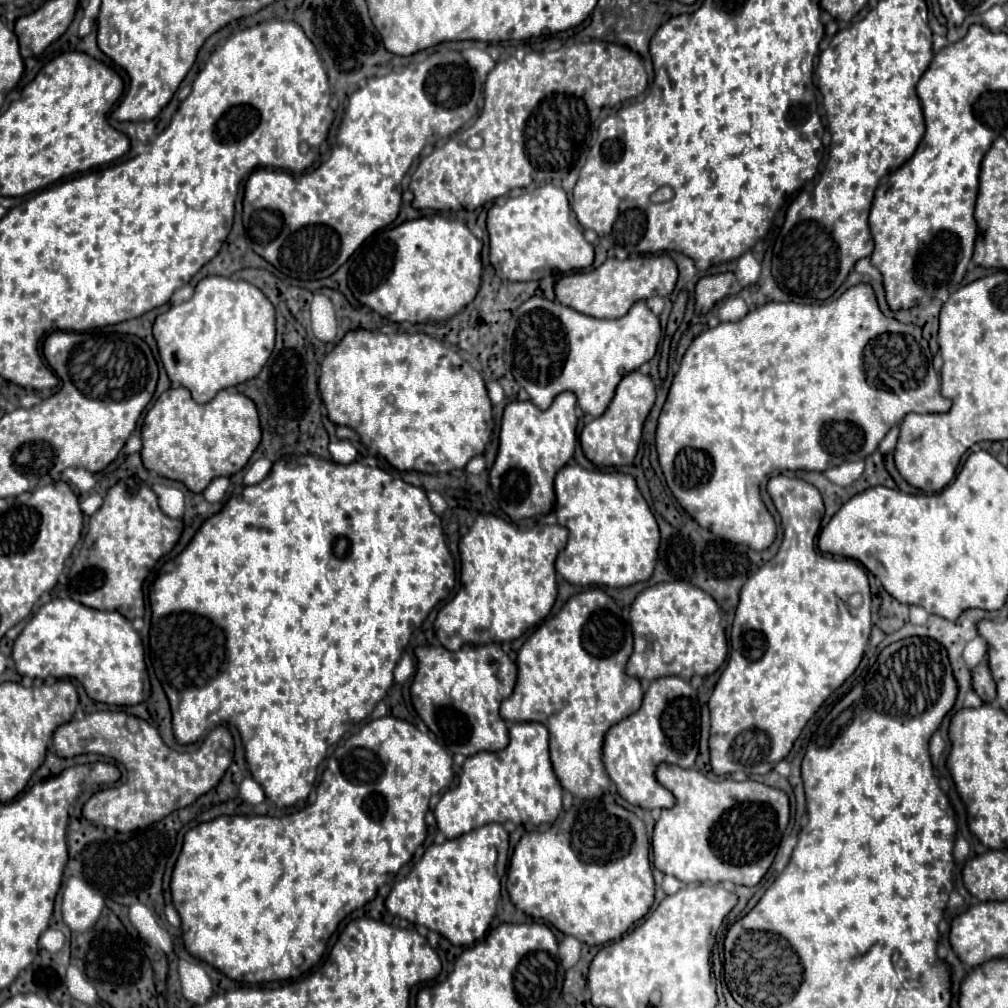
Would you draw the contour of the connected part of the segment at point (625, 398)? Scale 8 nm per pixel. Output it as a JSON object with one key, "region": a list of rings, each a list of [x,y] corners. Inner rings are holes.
{"region":[[[640,372],[626,374],[618,384],[614,400],[610,402],[608,410],[600,418],[588,422],[580,434],[580,444],[586,458],[592,464],[604,466],[604,468],[620,468],[620,466],[632,464],[638,452],[644,420],[650,408],[654,406],[654,400],[656,400],[656,390],[650,376],[644,376]]]}

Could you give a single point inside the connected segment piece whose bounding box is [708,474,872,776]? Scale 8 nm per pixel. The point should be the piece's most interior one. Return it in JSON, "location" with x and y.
{"location":[797,637]}

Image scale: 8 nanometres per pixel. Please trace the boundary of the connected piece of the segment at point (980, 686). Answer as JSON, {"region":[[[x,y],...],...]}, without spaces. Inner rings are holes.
{"region":[[[982,660],[974,670],[972,670],[972,686],[976,690],[976,694],[986,702],[994,702],[996,700],[996,684],[992,680],[992,674],[990,674],[990,668],[988,668],[988,662]]]}

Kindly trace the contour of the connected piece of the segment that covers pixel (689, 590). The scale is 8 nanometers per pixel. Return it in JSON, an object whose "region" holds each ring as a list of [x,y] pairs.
{"region":[[[660,582],[646,588],[636,596],[630,608],[634,654],[628,660],[626,672],[650,682],[660,676],[680,676],[690,680],[694,674],[714,674],[728,654],[721,622],[722,611],[714,598],[688,582]]]}

